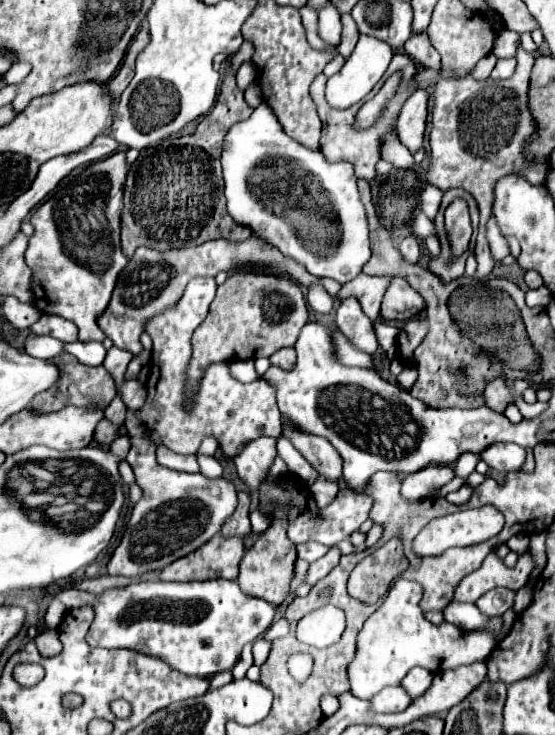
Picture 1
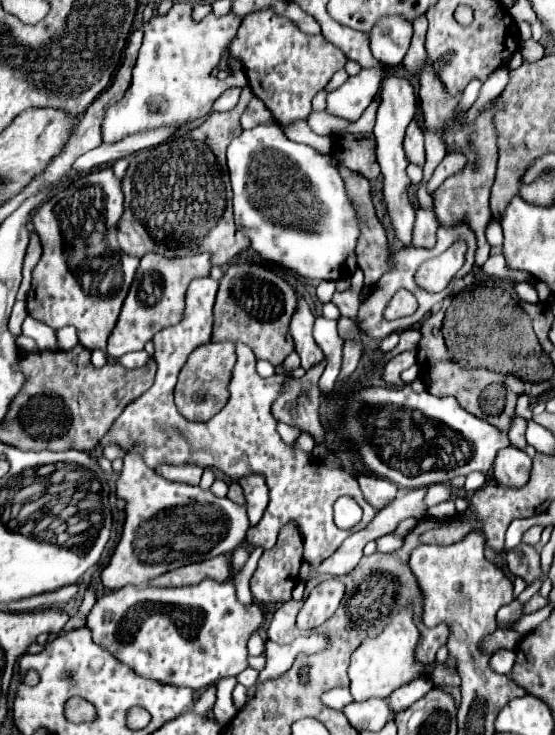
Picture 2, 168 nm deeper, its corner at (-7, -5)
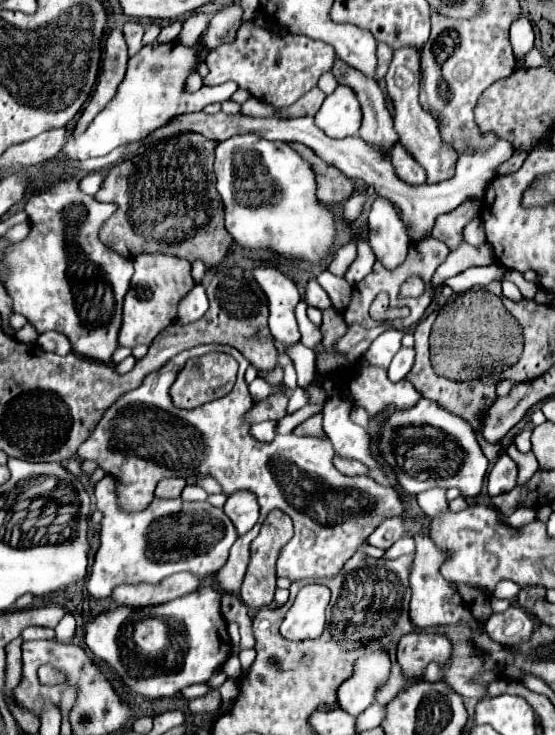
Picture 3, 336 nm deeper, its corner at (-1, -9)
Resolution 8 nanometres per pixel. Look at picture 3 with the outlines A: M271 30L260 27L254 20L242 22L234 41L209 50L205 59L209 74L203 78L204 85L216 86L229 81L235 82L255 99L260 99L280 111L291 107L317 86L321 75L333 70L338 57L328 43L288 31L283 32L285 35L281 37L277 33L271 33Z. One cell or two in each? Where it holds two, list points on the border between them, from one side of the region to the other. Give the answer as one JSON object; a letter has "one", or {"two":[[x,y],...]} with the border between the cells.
{"A":"one"}

